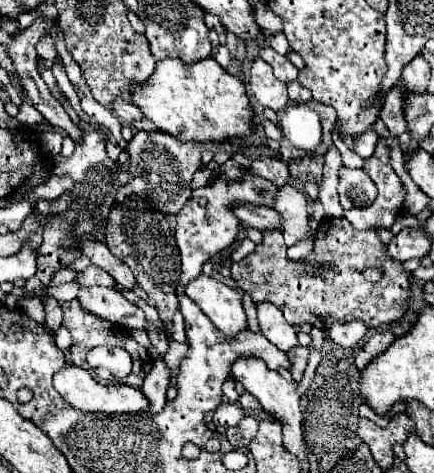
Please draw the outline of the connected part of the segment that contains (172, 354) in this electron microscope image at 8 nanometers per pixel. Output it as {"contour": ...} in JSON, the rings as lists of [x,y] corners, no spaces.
{"contour":[[[169,341],[169,349],[167,349],[167,367],[171,369],[171,375],[173,375],[173,385],[175,385],[175,375],[179,371],[179,363],[181,359],[185,357],[187,353],[187,343],[177,343],[177,341]]]}

